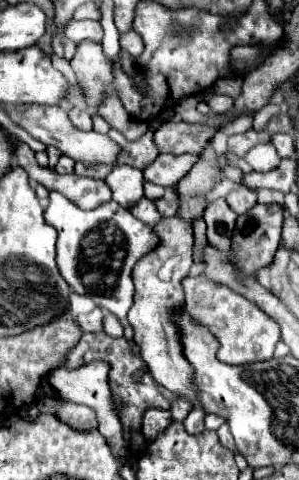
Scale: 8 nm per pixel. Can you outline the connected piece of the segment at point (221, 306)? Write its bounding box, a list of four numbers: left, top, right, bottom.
[183,275,279,365]

